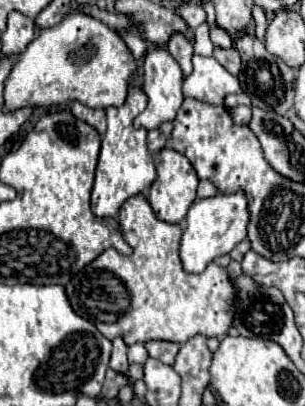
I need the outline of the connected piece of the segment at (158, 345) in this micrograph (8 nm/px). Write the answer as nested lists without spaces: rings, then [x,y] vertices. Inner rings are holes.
[[[148,341],[148,343],[144,343],[144,347],[150,357],[154,357],[162,363],[168,363],[168,365],[174,363],[174,357],[180,349],[178,343],[170,343],[170,341]]]

